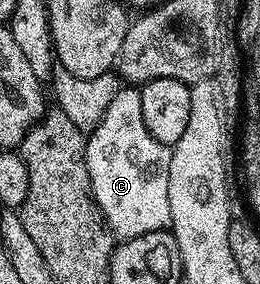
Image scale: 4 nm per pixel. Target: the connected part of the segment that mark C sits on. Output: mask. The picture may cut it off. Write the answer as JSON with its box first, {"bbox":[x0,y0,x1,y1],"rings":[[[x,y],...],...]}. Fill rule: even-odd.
{"bbox":[87,87,171,241],"rings":[[[120,87],[105,115],[87,137],[87,166],[91,195],[103,213],[108,229],[116,238],[128,241],[137,235],[164,232],[171,224],[169,207],[169,159],[171,150],[146,129],[141,111],[141,93],[135,87]]]}

